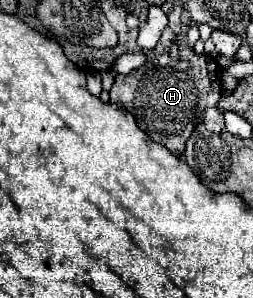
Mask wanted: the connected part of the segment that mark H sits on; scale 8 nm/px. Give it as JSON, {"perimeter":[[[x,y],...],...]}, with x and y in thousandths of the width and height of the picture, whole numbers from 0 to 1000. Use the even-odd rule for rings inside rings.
{"perimeter":[[[755,178],[755,211],[747,211],[739,238],[692,238],[692,232],[652,232],[652,225],[613,225],[597,211],[573,211],[565,225],[534,232],[502,252],[462,252],[431,319],[439,319],[439,346],[486,352],[549,406],[542,419],[605,473],[652,487],[684,520],[715,520],[747,453],[763,446],[771,419],[794,399],[794,366],[810,366],[818,352],[858,352],[874,332],[874,252],[866,245],[874,238],[866,238],[866,218],[850,198],[834,198],[814,181],[771,185],[771,178]]]}

